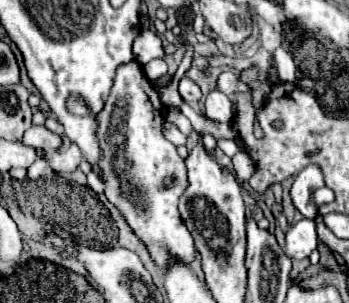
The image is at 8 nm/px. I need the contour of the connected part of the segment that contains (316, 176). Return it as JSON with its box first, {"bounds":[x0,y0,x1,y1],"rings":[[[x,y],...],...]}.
{"bounds":[292,164,324,218],"rings":[[[308,164],[304,170],[300,170],[296,174],[296,180],[292,184],[292,202],[294,206],[306,216],[306,218],[314,218],[318,214],[318,206],[314,204],[314,190],[324,186],[324,178],[322,178],[322,170],[318,164]]]}

